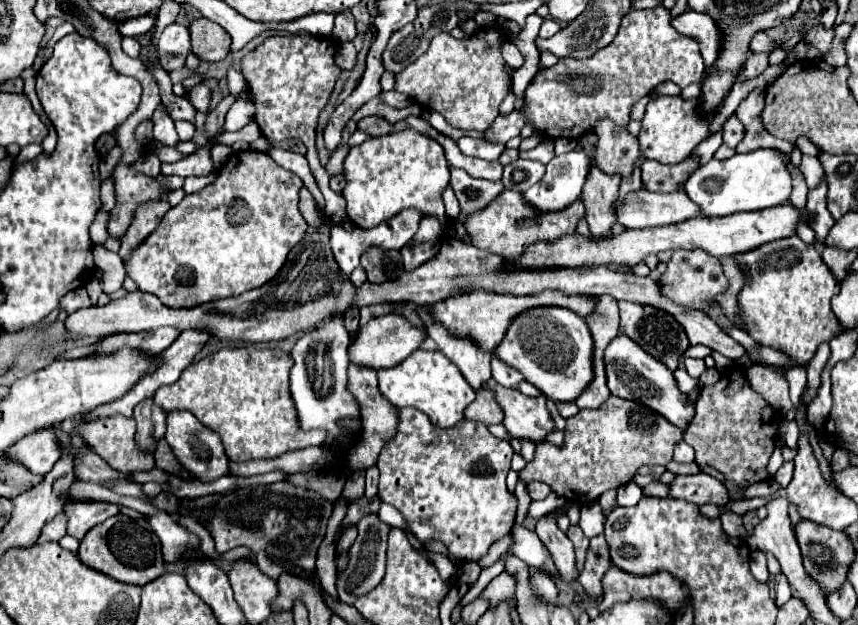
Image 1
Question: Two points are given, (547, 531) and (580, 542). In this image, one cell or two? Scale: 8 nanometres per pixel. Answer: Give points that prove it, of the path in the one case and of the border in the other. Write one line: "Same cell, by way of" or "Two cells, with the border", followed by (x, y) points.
Two cells, with the border (566, 533), (566, 535), (569, 537), (569, 540), (571, 540), (573, 546), (575, 547), (576, 561), (578, 567), (581, 568)

